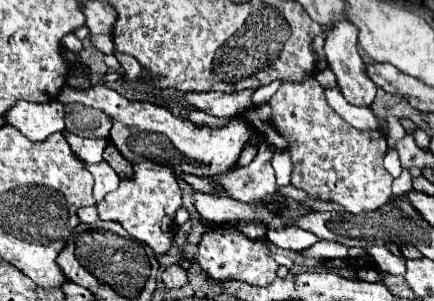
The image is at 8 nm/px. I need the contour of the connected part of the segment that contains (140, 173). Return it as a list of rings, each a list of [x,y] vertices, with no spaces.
[[[136,162],[136,176],[132,182],[120,182],[118,190],[110,192],[102,202],[96,204],[100,220],[112,220],[136,240],[148,244],[156,254],[166,254],[174,240],[174,214],[182,206],[182,192],[172,170],[156,166],[156,162]]]

